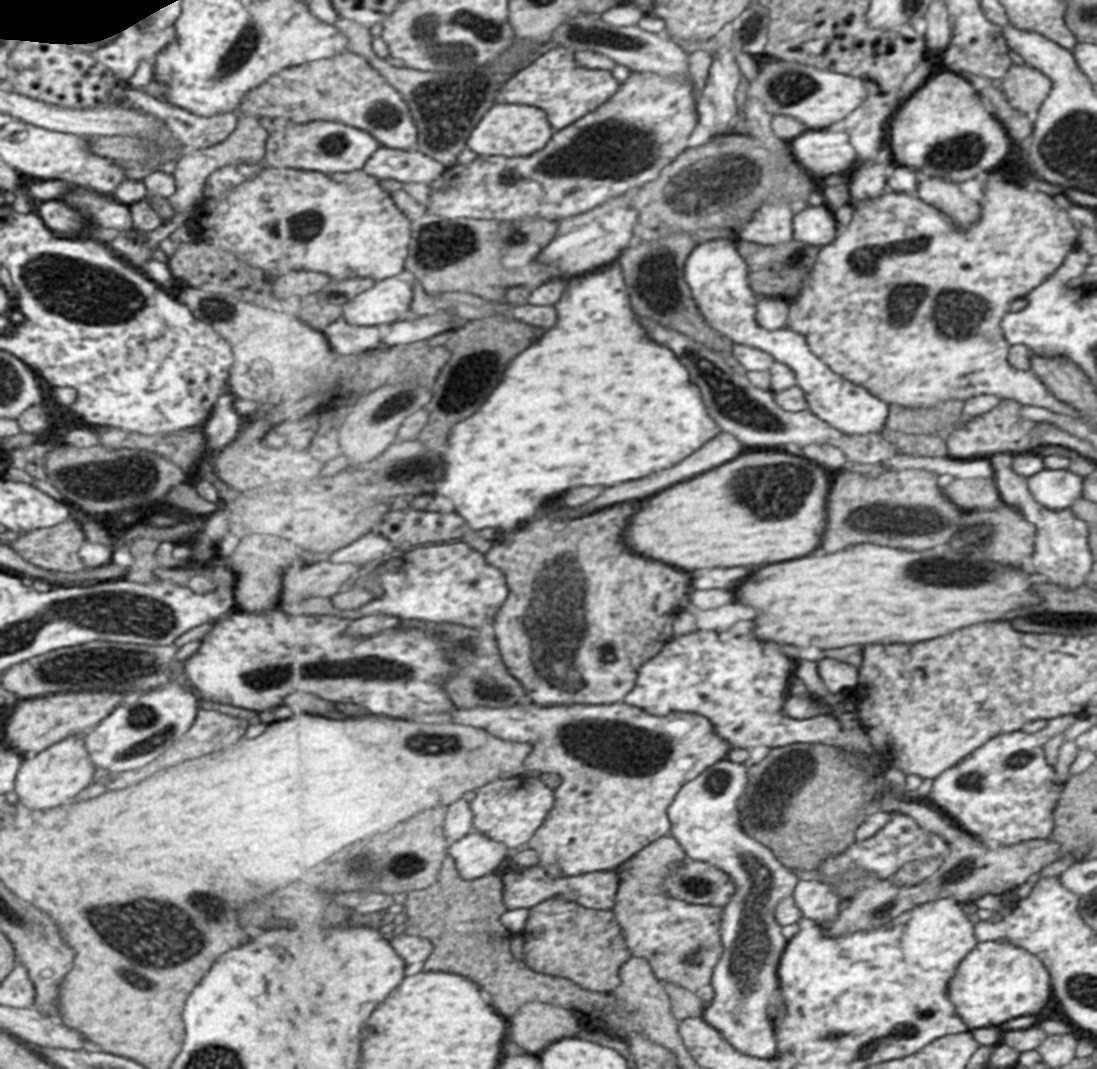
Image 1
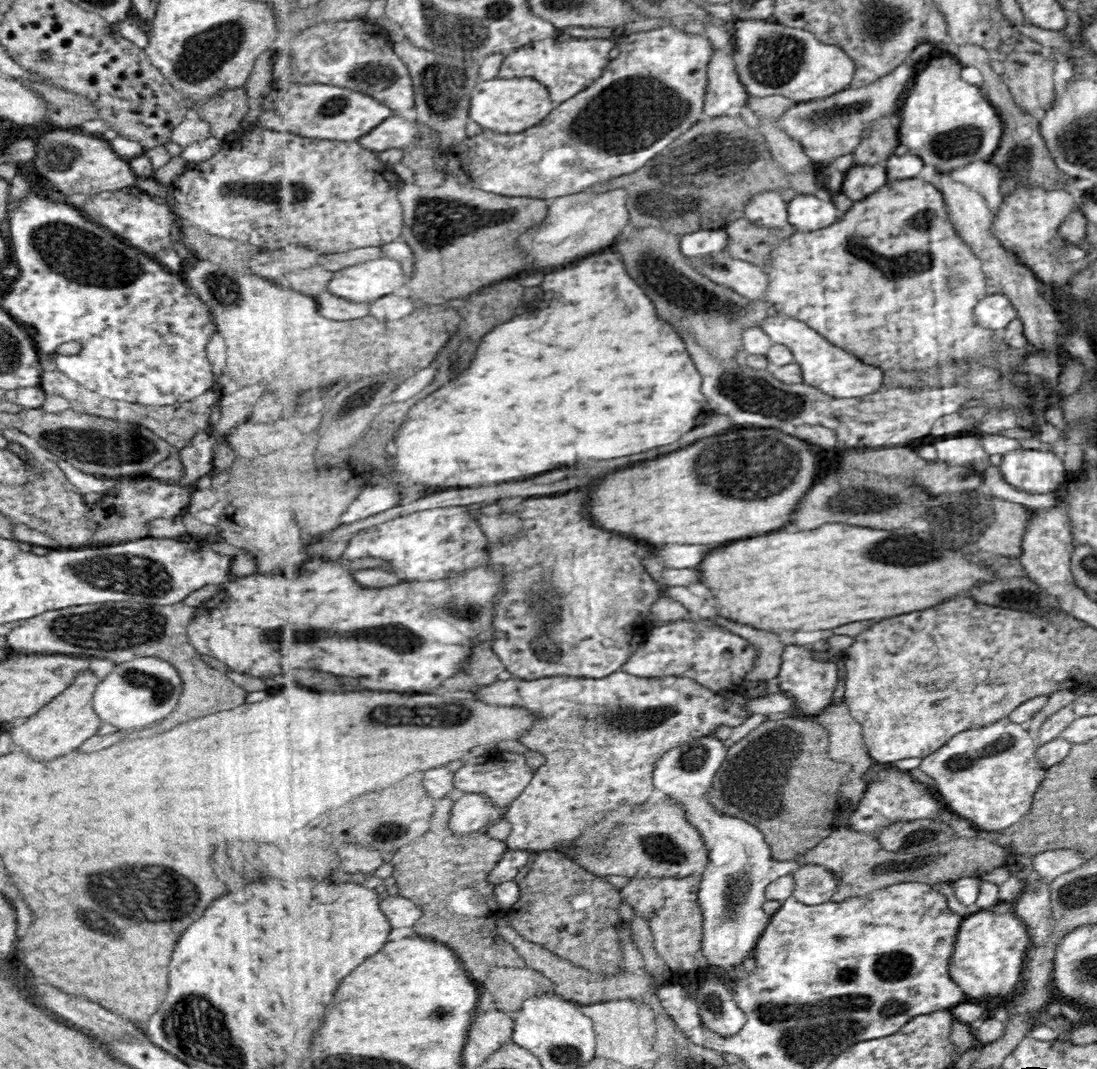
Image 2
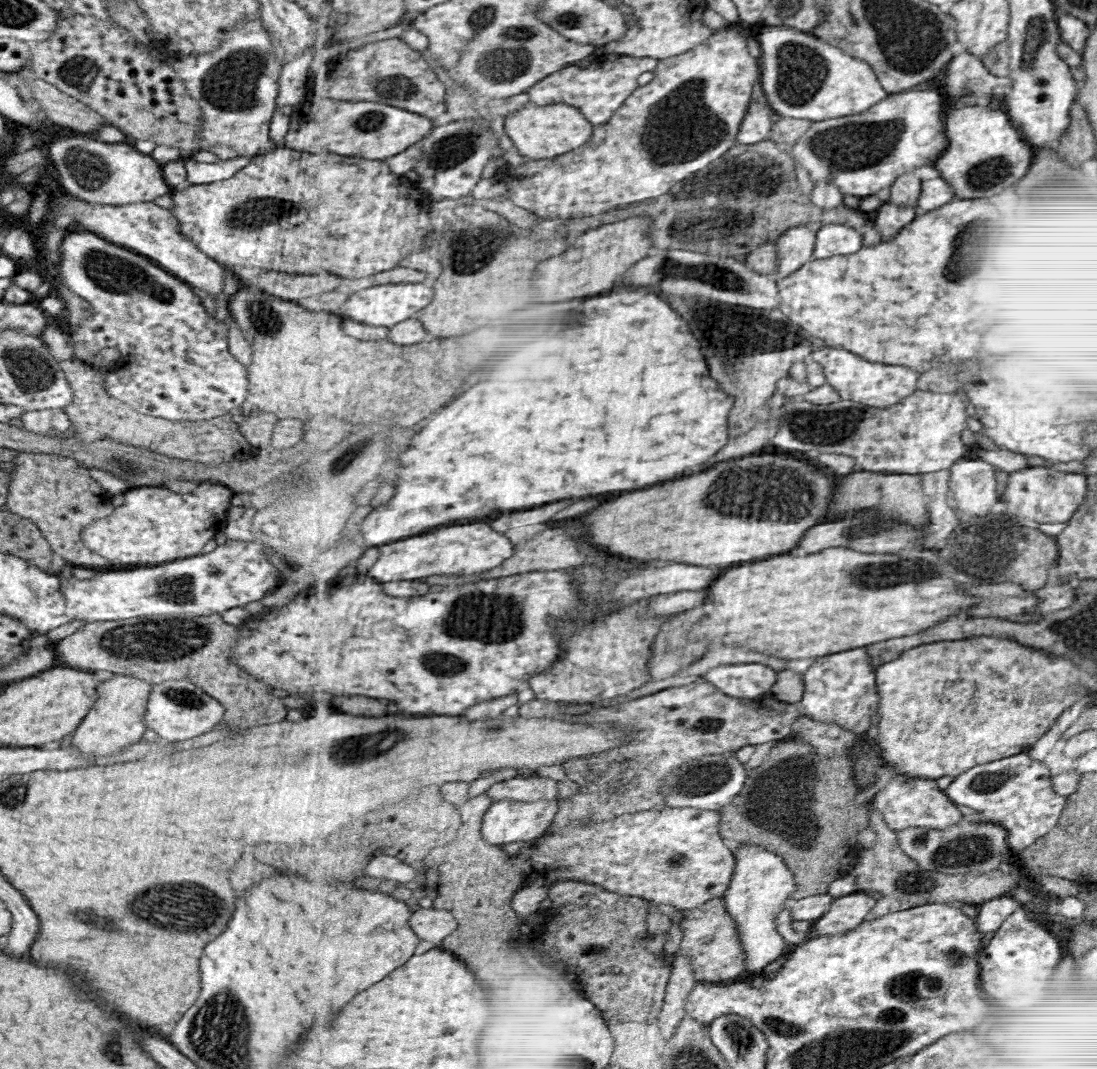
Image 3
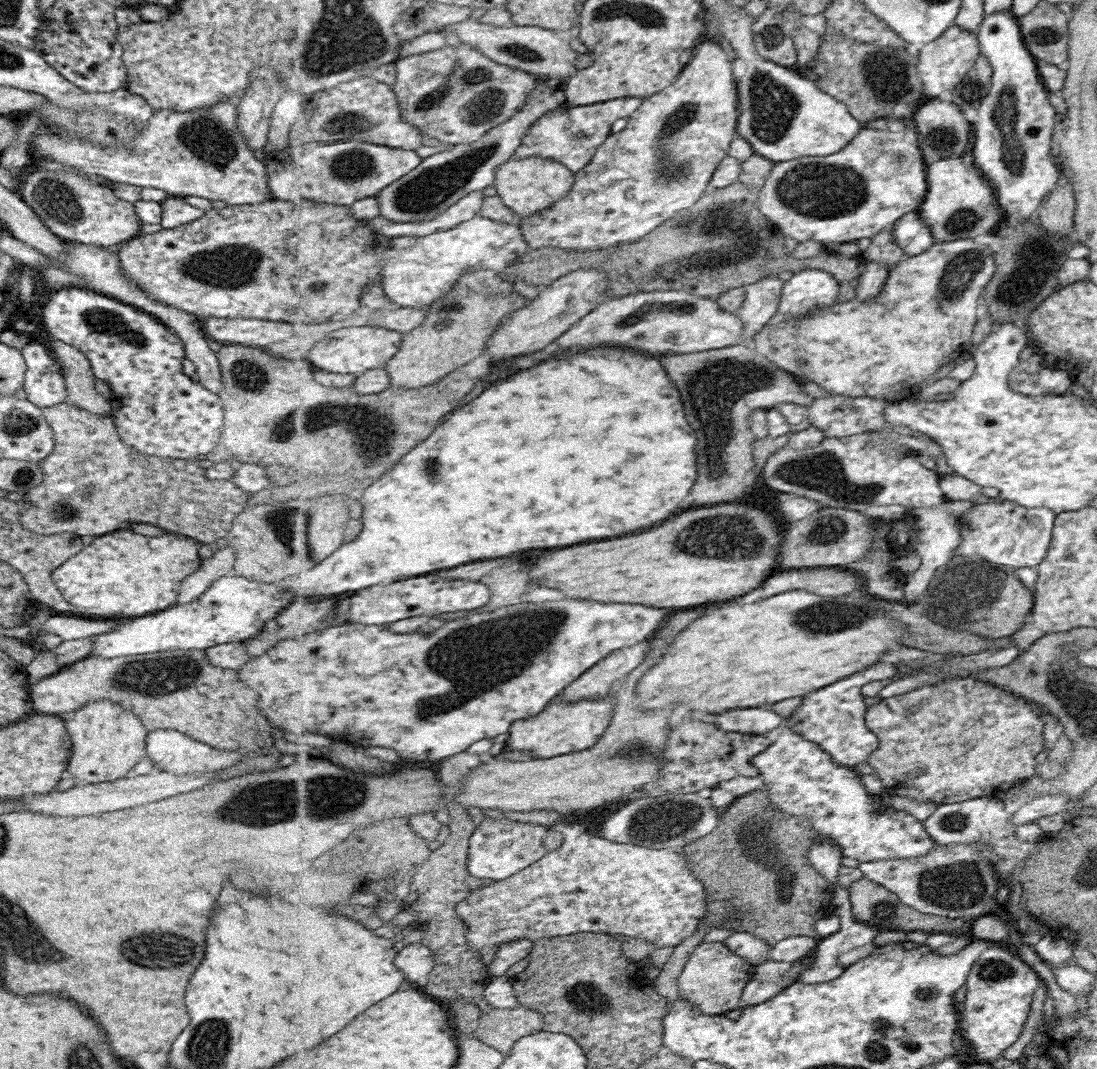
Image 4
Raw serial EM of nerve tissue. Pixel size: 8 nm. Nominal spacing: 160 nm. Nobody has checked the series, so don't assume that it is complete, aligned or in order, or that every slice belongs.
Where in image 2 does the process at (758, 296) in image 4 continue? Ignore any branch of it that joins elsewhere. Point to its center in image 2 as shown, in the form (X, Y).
(769, 210)

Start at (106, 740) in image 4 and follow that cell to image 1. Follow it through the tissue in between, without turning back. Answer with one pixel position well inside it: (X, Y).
(47, 779)

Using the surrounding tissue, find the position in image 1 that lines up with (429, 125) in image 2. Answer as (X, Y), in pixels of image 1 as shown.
(427, 157)

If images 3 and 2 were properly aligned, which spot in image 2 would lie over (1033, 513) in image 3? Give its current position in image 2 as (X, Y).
(1001, 490)

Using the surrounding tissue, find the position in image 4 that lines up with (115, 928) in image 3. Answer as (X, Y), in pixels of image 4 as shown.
(98, 971)

